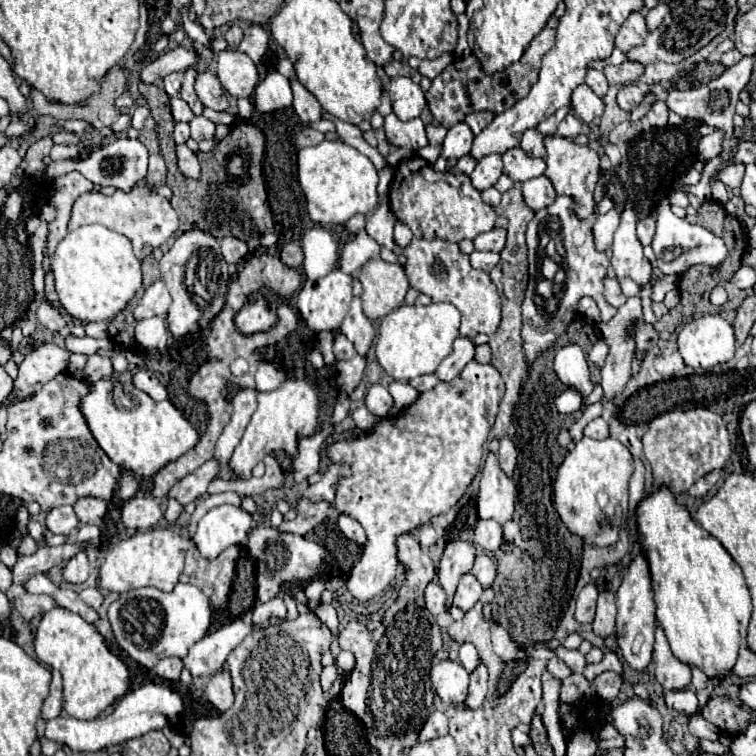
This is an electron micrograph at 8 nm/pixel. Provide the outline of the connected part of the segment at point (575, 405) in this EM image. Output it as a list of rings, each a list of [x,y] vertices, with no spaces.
[[[568,388],[568,390],[564,390],[564,392],[556,398],[556,408],[558,408],[560,414],[576,412],[576,410],[582,408],[582,396],[580,396],[576,390]]]

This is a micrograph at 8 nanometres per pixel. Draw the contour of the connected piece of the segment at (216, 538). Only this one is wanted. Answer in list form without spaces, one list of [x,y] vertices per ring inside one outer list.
[[[230,504],[218,506],[208,510],[198,522],[192,542],[204,558],[218,558],[218,554],[228,546],[240,546],[252,526],[252,514],[244,508]]]

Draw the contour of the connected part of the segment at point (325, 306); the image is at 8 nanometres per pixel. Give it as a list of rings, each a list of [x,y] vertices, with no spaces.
[[[336,268],[314,282],[306,280],[294,302],[314,332],[336,332],[352,302],[352,276]]]

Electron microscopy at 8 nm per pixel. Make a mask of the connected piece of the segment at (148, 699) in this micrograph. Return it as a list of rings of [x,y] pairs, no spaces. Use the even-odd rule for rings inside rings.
[[[144,684],[120,698],[114,706],[114,712],[94,720],[76,720],[66,714],[46,722],[46,738],[56,740],[62,746],[68,746],[74,752],[96,752],[118,742],[128,742],[132,738],[144,736],[150,730],[162,730],[172,718],[184,710],[184,702],[178,692],[160,684]]]

